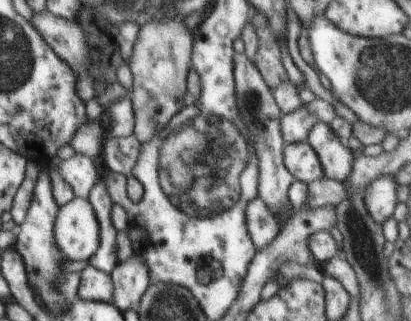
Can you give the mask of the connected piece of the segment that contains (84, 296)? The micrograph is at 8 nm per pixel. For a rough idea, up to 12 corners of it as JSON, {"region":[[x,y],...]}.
{"region":[[90,264],[78,297],[114,304],[111,276]]}

